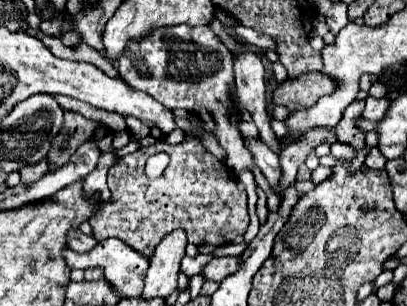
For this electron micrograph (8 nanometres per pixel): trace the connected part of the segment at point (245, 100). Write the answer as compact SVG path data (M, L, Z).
M242 48L242 54L234 60L236 76L236 96L238 102L252 114L254 124L260 130L260 138L268 148L280 154L282 144L270 126L270 114L266 110L266 84L264 84L264 64L258 54Z

